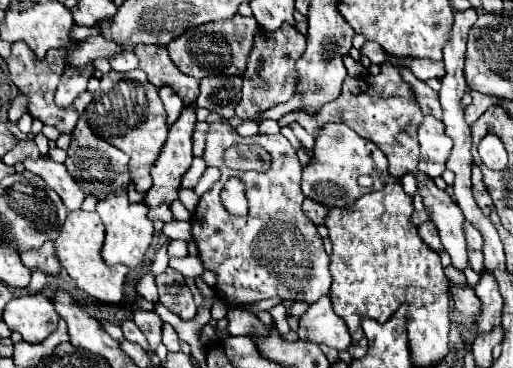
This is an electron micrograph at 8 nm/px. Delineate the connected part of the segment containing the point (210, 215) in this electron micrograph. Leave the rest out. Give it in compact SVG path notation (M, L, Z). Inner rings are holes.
M227 120L221 122L213 122L209 128L209 136L207 136L207 150L205 150L205 162L207 166L217 166L221 170L221 178L219 182L213 184L211 190L207 190L201 200L199 200L199 208L191 218L193 224L193 240L197 242L199 248L199 258L203 262L203 266L207 270L213 270L217 274L217 296L221 296L223 300L227 300L229 306L239 306L239 304L253 304L257 300L265 300L265 298L275 298L279 296L283 302L307 302L313 304L319 298L329 294L329 286L331 286L331 274L329 274L329 256L323 248L323 240L317 232L317 226L303 214L301 204L303 204L303 192L301 192L301 162L297 158L295 148L291 146L291 142L283 136L283 134L273 134L273 136L265 136L265 134L257 134L251 138L243 138L237 132L233 132L227 126ZM237 142L245 142L245 144L261 144L273 158L271 170L261 174L261 172L239 172L239 170L231 170L225 166L225 150L231 144ZM231 176L239 176L245 184L247 184L247 200L249 200L249 214L235 218L229 216L225 212L225 208L219 202L219 190L223 188L223 182L227 182L227 178Z

